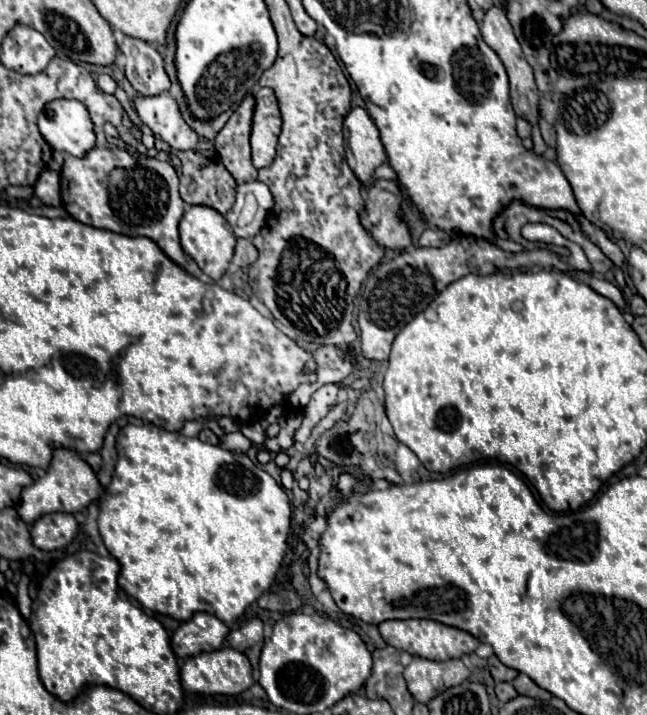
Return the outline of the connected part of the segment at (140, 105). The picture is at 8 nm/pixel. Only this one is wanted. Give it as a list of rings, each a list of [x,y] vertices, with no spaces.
[[[163,94],[163,96],[139,96],[137,100],[133,100],[135,112],[141,118],[141,122],[145,126],[149,126],[153,130],[153,134],[157,134],[161,140],[165,140],[171,148],[179,148],[179,150],[195,150],[201,156],[213,160],[217,156],[215,146],[211,140],[201,138],[181,116],[181,108],[175,102],[175,98],[171,94]]]

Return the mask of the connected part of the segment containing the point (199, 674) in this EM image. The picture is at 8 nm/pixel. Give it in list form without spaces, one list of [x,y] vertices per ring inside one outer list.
[[[223,646],[215,652],[205,652],[199,656],[191,656],[183,662],[181,666],[181,684],[185,692],[191,694],[241,694],[243,690],[253,686],[253,676],[251,676],[251,662],[243,652]]]

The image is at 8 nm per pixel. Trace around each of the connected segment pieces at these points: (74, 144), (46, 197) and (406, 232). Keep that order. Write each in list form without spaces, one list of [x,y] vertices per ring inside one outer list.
[[[53,100],[39,114],[39,132],[53,150],[83,158],[95,146],[93,122],[79,100]]]
[[[45,168],[39,174],[33,190],[35,190],[35,196],[43,204],[47,204],[47,206],[59,206],[61,204],[61,198],[59,198],[59,172],[55,172],[51,168]]]
[[[393,178],[393,180],[387,180],[385,186],[375,186],[371,188],[371,196],[375,202],[367,202],[367,216],[361,216],[363,220],[363,226],[375,236],[375,240],[385,246],[385,248],[391,248],[391,250],[401,250],[405,246],[411,244],[411,228],[407,226],[407,222],[399,216],[401,212],[401,202],[397,202],[397,198],[403,198],[403,188],[399,186],[399,182]]]

